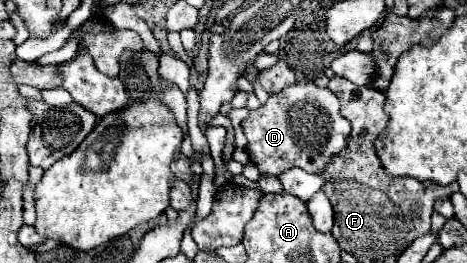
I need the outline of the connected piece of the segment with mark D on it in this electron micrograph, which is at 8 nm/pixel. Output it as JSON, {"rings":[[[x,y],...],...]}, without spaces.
{"rings":[[[296,83],[280,93],[268,95],[268,101],[242,121],[244,135],[248,139],[246,153],[260,175],[274,175],[300,167],[310,173],[322,173],[332,155],[346,147],[350,135],[350,123],[340,115],[338,97],[330,89],[310,87]]]}

